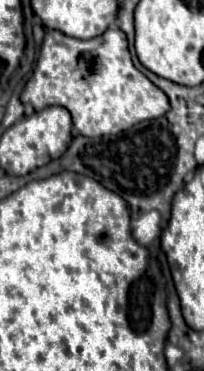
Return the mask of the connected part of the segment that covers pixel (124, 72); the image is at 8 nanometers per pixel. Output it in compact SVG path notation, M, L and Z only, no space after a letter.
M107 29L103 35L87 41L67 37L59 31L47 31L41 43L35 71L21 93L21 103L31 105L35 111L43 111L45 107L53 107L53 105L65 107L73 117L73 127L83 137L117 135L141 121L157 119L165 115L171 107L167 95L161 89L157 89L139 69L135 69L127 49L127 37L121 29Z

